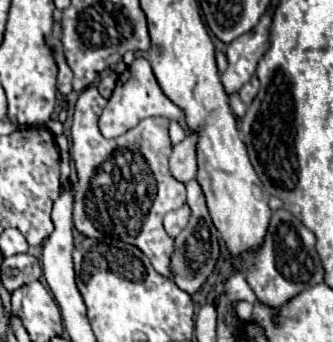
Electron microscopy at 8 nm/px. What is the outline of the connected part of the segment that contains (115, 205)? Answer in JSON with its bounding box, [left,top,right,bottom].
[71,86,185,276]

